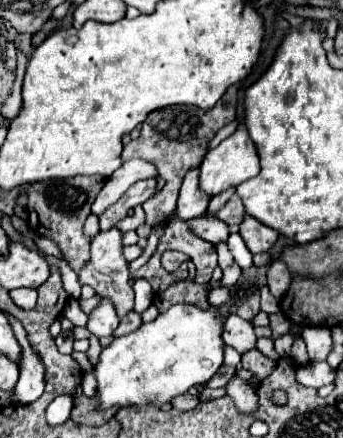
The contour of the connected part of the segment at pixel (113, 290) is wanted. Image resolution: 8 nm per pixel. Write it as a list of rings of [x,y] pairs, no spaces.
[[[117,229],[101,231],[101,233],[95,235],[95,239],[91,243],[91,257],[89,257],[87,265],[79,271],[79,283],[81,285],[91,285],[101,297],[109,297],[117,307],[117,315],[123,319],[123,315],[133,311],[133,287],[129,283],[127,261],[123,259],[121,237],[123,235]]]

